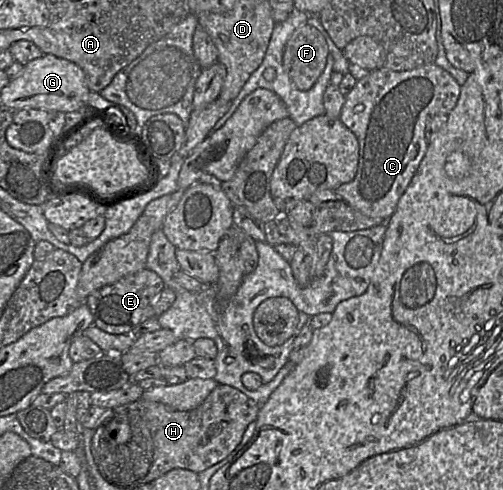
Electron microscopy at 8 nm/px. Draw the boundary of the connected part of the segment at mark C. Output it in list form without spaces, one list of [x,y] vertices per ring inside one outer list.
[[[432,63],[423,65],[407,71],[393,71],[388,69],[378,69],[370,71],[369,74],[358,80],[352,91],[345,96],[345,103],[342,107],[339,120],[356,136],[359,143],[359,163],[355,178],[349,183],[342,184],[333,191],[342,198],[350,207],[360,211],[364,215],[373,218],[387,220],[397,207],[398,201],[411,183],[422,159],[428,148],[428,136],[426,126],[428,122],[438,114],[448,114],[456,106],[461,91],[461,85],[445,69]]]

